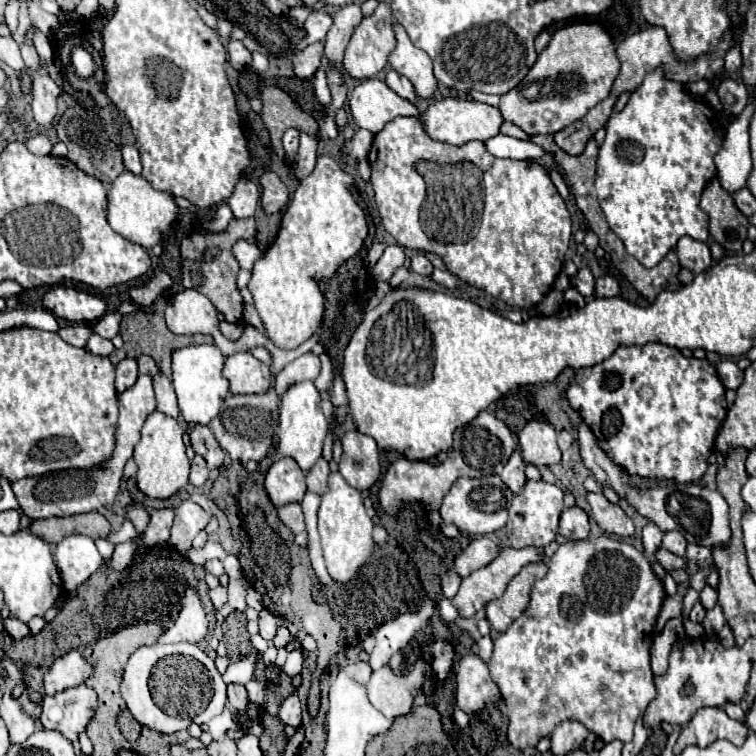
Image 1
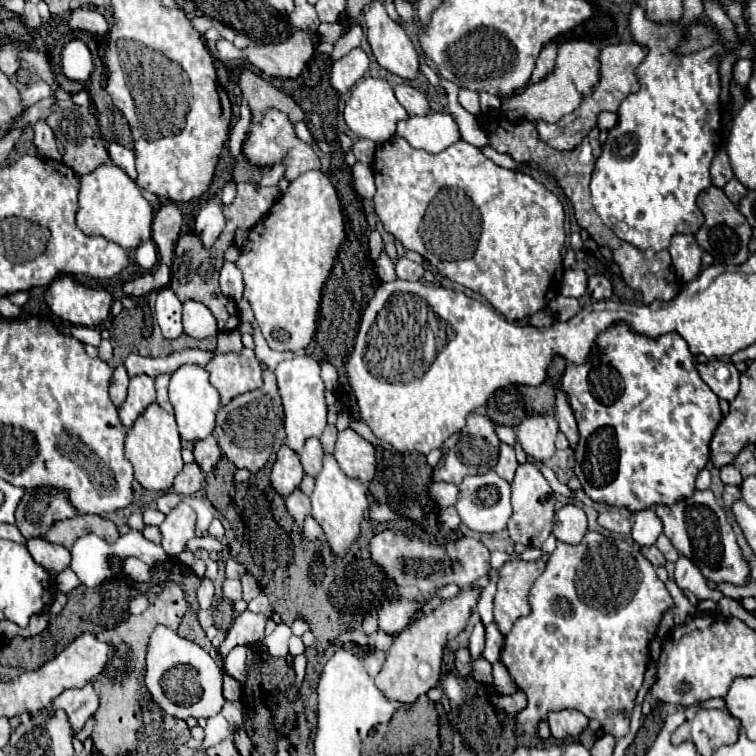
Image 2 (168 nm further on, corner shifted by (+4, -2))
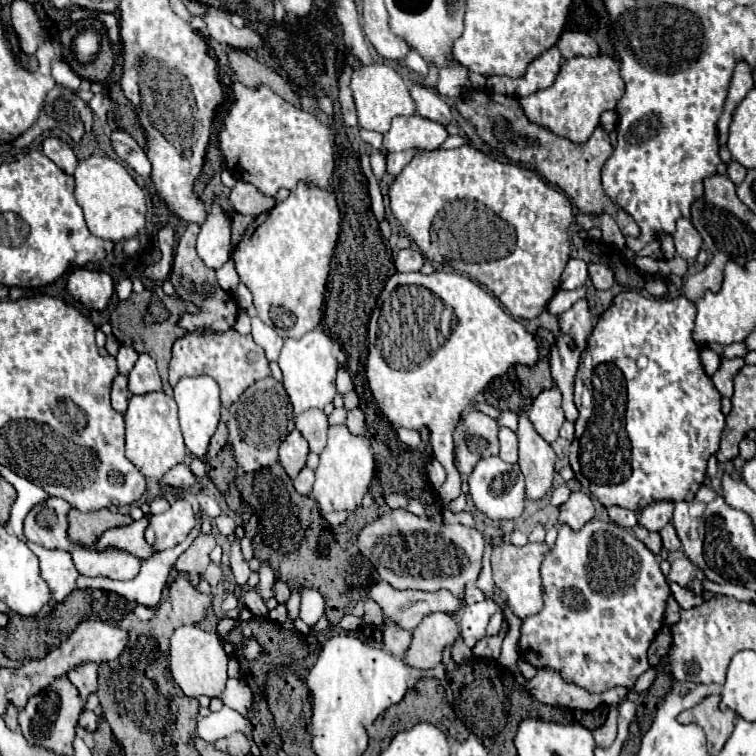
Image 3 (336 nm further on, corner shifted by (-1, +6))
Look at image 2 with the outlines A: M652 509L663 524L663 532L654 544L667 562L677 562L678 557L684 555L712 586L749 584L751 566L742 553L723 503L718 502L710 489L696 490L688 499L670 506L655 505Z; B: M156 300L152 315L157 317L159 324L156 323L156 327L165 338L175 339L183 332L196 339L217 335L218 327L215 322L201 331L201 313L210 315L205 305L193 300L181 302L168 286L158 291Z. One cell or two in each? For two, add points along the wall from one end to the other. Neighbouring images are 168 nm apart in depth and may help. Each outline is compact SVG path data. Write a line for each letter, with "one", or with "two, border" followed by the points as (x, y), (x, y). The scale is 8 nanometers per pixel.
A: two, border (662, 534), (668, 538), (680, 554)
B: two, border (183, 302), (181, 324), (184, 331)

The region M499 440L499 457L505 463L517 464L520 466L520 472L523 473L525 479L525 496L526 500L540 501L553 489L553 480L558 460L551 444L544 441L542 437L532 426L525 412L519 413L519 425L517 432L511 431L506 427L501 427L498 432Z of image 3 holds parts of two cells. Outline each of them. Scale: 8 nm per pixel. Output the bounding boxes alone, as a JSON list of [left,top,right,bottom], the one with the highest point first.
[[517,412,558,501],[498,427,519,464]]

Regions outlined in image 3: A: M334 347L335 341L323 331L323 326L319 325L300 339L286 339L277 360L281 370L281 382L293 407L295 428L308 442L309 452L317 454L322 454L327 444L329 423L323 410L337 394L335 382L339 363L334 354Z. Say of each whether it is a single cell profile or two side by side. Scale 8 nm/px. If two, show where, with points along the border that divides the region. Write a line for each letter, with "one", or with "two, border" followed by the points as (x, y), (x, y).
A: two, border (322, 410), (314, 407), (295, 416)

